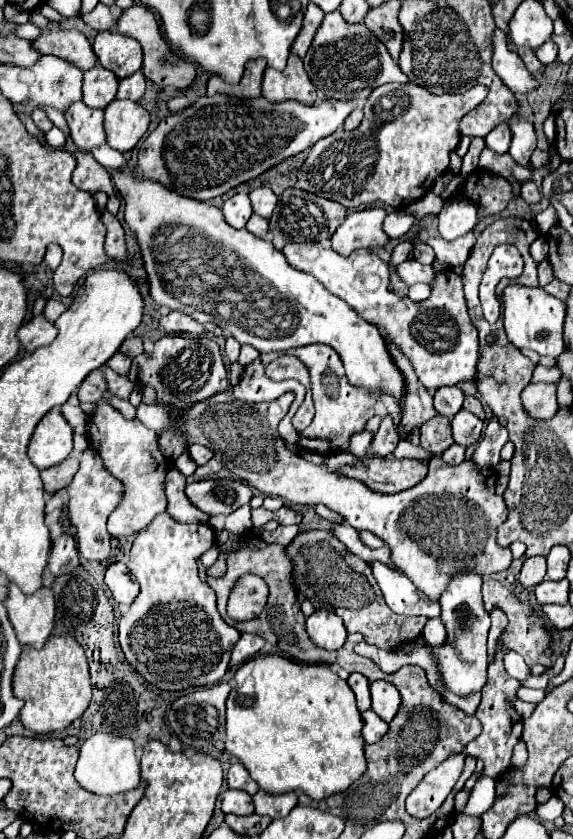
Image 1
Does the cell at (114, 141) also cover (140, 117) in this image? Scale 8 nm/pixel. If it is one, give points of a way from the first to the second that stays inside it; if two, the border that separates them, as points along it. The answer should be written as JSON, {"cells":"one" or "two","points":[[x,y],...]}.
{"cells":"one","points":[[125,127]]}

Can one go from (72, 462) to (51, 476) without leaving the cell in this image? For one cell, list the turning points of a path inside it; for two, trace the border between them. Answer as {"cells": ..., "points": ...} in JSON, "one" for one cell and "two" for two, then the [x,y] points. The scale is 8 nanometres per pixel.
{"cells":"one","points":[[62,473]]}

